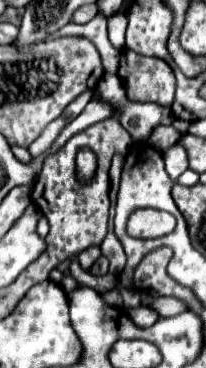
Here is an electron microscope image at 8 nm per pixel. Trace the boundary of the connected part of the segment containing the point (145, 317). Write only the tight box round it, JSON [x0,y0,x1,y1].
[127,306,159,326]

